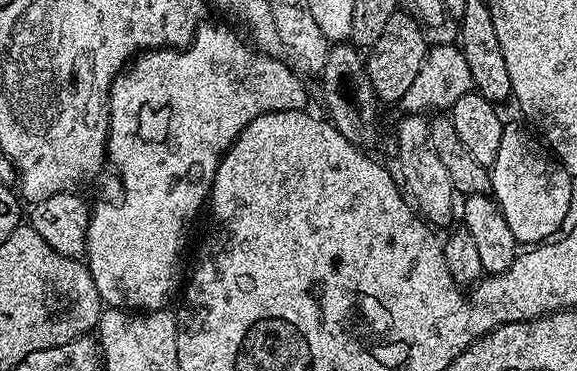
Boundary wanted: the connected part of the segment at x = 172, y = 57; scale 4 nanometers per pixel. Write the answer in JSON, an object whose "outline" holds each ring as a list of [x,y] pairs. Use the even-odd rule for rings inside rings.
{"outline":[[[206,20],[199,25],[198,31],[189,46],[181,48],[163,48],[161,50],[148,50],[133,59],[123,69],[121,74],[114,77],[108,95],[110,107],[110,134],[106,138],[106,152],[109,165],[118,169],[122,177],[122,203],[113,206],[110,202],[102,202],[90,211],[90,223],[86,233],[86,252],[84,261],[92,274],[92,280],[96,282],[96,292],[102,298],[107,307],[125,310],[127,312],[145,312],[147,310],[164,310],[171,304],[170,297],[179,293],[184,282],[184,270],[182,274],[182,249],[186,246],[186,233],[194,222],[198,213],[203,213],[204,203],[210,193],[210,186],[214,183],[216,168],[223,154],[229,150],[234,139],[242,129],[256,116],[268,114],[272,110],[300,110],[307,104],[306,86],[281,62],[281,57],[268,54],[255,48],[245,37],[241,38],[234,30],[229,30],[222,22],[210,22]]]}

